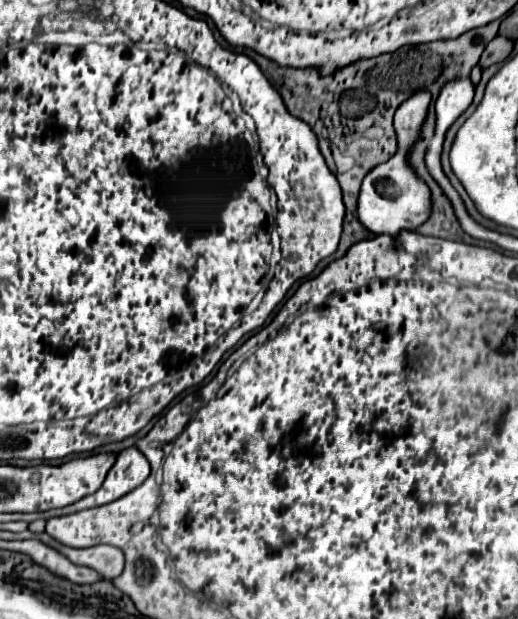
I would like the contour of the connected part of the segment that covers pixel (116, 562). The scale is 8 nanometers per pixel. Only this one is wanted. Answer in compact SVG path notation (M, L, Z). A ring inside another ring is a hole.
M46 538L46 544L58 550L60 554L64 554L74 564L94 568L104 578L114 578L124 570L124 554L116 546L92 546L86 550L74 550L52 538Z

